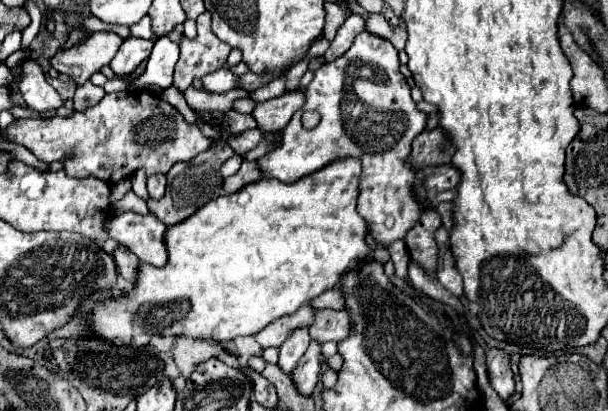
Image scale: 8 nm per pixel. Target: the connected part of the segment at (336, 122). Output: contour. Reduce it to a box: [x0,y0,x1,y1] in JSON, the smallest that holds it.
[257,31,427,247]

